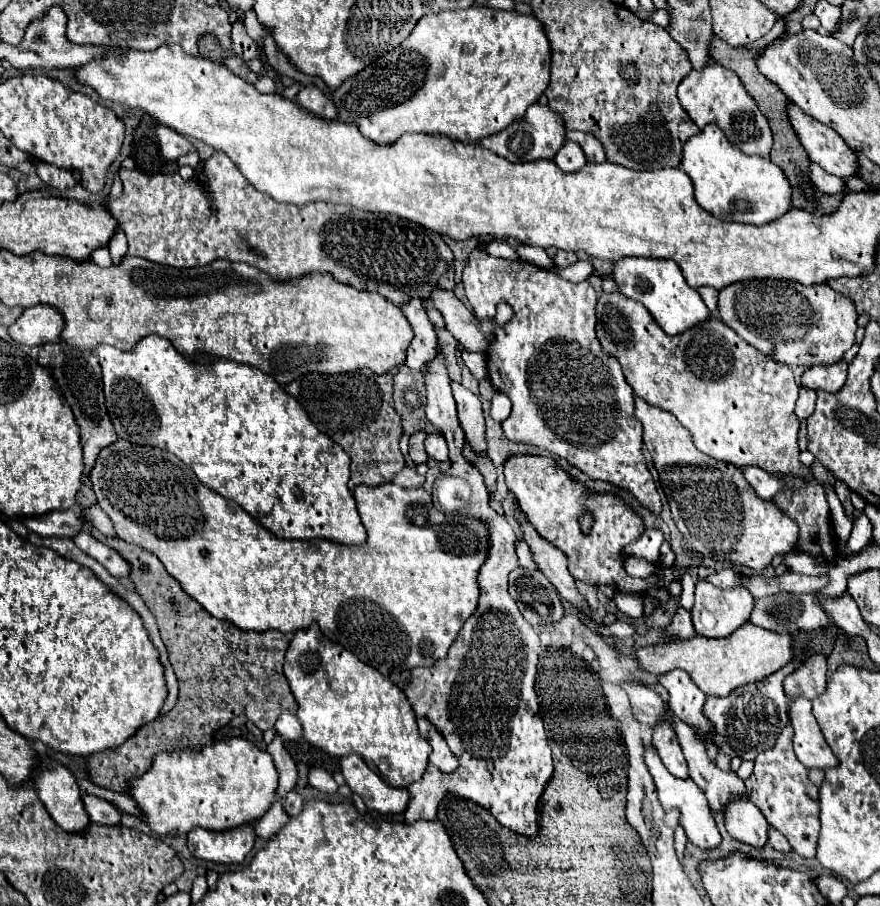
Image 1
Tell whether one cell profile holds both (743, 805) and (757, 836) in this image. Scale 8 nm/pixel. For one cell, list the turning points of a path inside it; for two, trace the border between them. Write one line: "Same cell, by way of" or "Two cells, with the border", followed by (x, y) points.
Same cell, by way of (753, 837)

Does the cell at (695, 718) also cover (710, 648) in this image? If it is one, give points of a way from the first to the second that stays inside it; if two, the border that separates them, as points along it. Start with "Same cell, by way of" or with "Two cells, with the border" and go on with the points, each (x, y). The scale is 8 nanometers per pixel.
Two cells, with the border (665, 674), (675, 669), (682, 669), (688, 673), (688, 676), (691, 676), (695, 685), (699, 687), (700, 692), (705, 693), (706, 696)

